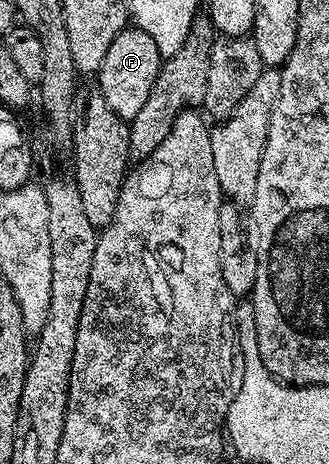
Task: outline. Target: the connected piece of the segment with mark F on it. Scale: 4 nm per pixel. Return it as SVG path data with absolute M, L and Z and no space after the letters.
M127 26L112 38L112 46L108 46L108 54L104 54L104 62L96 74L97 91L122 120L132 121L144 110L144 102L148 102L148 94L152 94L163 59L160 50L156 50L156 42L152 42L152 37L144 34L144 30Z

